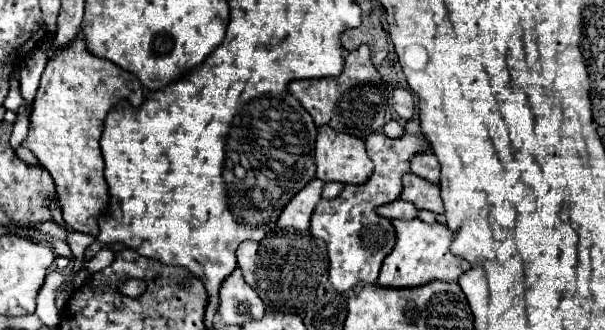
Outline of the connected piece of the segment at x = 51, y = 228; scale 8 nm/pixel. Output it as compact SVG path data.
M42 221L42 223L38 223L34 227L26 227L26 229L28 231L42 231L42 233L48 233L48 235L60 239L60 241L66 241L66 231L54 221Z

